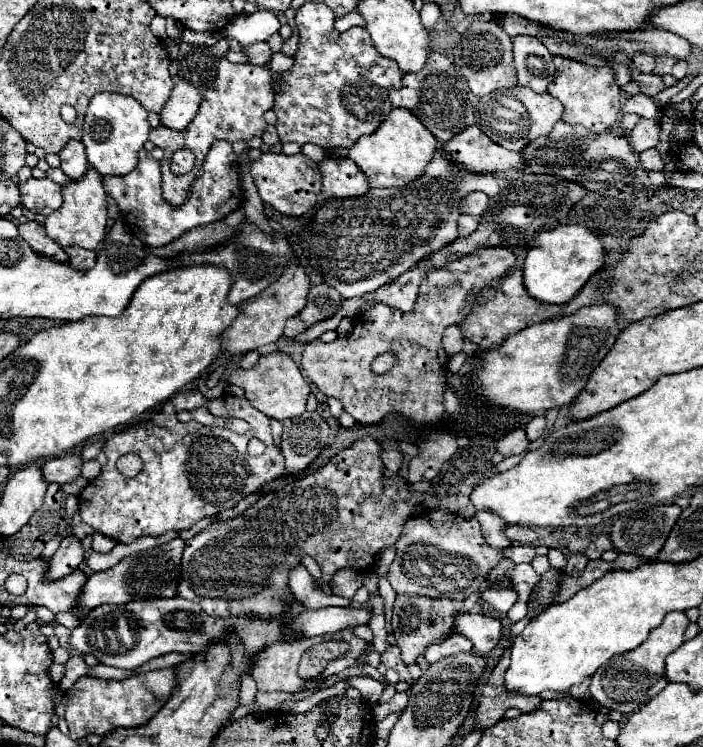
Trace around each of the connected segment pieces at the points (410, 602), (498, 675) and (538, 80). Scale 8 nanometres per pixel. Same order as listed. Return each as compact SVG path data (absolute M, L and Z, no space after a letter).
M398 595L396 603L394 603L394 617L392 617L392 629L394 629L394 637L396 637L396 645L402 651L402 661L406 665L416 663L416 659L420 655L424 655L426 647L438 641L444 641L450 635L450 627L452 627L452 611L478 611L480 605L480 595L470 595L466 601L456 603L450 599L424 599L424 597L410 597L410 595Z
M510 647L504 649L500 661L490 673L490 681L482 689L482 697L478 701L478 709L474 717L476 729L486 729L498 723L504 717L504 711L508 707L518 708L522 713L530 713L530 711L536 711L542 703L540 697L508 695L508 691L504 691L504 671L508 663L510 663Z
M516 35L514 39L514 63L518 83L530 87L536 93L544 93L554 79L552 55L544 43L528 35Z

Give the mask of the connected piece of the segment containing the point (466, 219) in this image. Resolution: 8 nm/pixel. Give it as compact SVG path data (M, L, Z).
M462 215L462 217L460 217L460 235L462 235L462 237L470 235L477 227L478 218L470 217L470 215Z

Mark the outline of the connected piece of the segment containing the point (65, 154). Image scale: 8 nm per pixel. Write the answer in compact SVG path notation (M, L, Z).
M70 139L62 151L58 153L60 159L62 159L62 165L60 169L68 175L68 179L80 179L86 169L88 169L88 161L86 161L86 151L84 151L84 145L76 139Z

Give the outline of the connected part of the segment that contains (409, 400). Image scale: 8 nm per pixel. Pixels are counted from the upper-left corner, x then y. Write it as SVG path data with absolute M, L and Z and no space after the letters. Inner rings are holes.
M486 247L480 249L476 253L464 255L464 259L458 261L458 271L450 271L450 269L436 269L432 273L428 273L428 277L424 279L424 283L420 285L420 293L418 293L418 301L414 311L410 313L402 313L394 307L388 305L376 305L370 311L366 311L364 315L358 315L354 319L354 329L348 337L338 337L332 343L324 343L320 339L314 339L310 343L304 345L304 353L302 353L302 371L308 377L308 381L312 381L326 397L334 397L338 399L344 409L362 425L374 425L380 419L384 419L388 413L402 413L406 415L414 425L418 425L418 435L416 435L416 447L418 447L418 455L410 459L408 465L408 481L410 483L418 483L418 481L430 481L438 475L438 471L442 469L442 465L456 453L458 443L456 443L456 435L452 431L444 431L444 419L446 419L446 409L444 409L444 385L446 385L446 375L448 375L448 355L442 347L442 331L448 325L458 325L468 311L474 305L474 295L478 291L484 289L484 285L488 285L492 279L506 275L516 263L516 255L510 249L504 247ZM384 351L396 351L398 361L394 363L394 367L384 373L384 375L376 375L370 371L370 363L376 355L384 353Z

